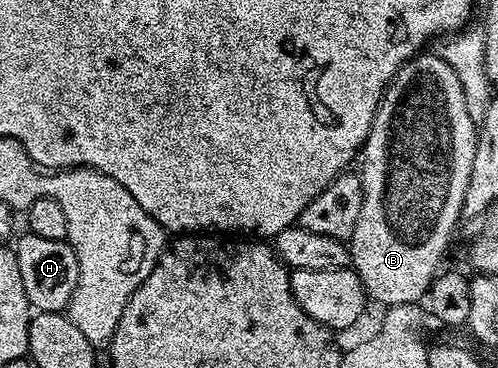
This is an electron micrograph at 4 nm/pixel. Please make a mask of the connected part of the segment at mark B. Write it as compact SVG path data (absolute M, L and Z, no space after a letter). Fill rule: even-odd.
M420 53L414 59L409 60L393 78L391 84L385 89L385 93L379 102L377 113L373 117L373 125L369 129L367 142L363 144L361 163L363 159L363 200L361 201L361 217L357 217L357 229L353 229L353 237L349 241L351 253L350 266L361 277L361 285L366 289L368 296L384 308L405 305L406 303L419 303L431 288L431 283L441 270L439 262L451 243L451 234L455 231L459 219L463 215L463 202L465 201L465 189L469 189L469 173L473 173L473 157L475 156L475 141L477 138L477 125L470 120L469 112L465 107L465 96L461 89L460 78L453 71L451 65L438 53Z

